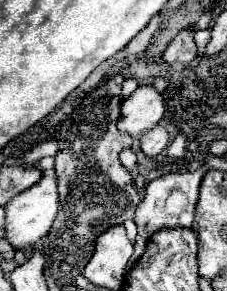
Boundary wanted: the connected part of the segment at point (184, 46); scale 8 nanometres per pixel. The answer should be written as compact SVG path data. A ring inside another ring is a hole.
M181 30L179 32L181 38L175 38L171 42L171 48L165 50L163 54L163 60L167 64L173 64L173 62L181 62L183 66L189 66L189 62L195 58L197 50L195 50L195 42L193 42L193 36L189 30ZM173 46L177 46L177 50L173 50ZM173 50L173 52L171 52Z

